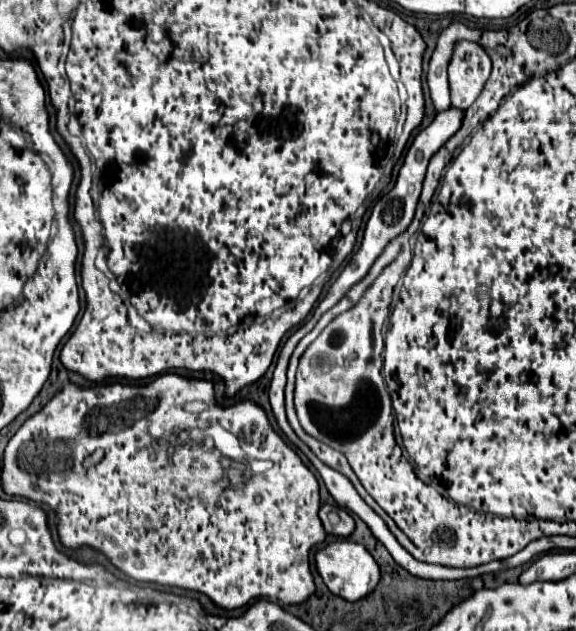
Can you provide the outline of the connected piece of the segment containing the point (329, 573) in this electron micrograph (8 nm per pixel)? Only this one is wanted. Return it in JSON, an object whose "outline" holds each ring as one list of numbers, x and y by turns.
{"outline":[[338,541,338,543,332,543,328,547,324,547,322,551,316,553,316,567,318,567,318,573,322,575,326,587,346,599,346,601,360,601,364,599,366,595,370,595,378,581,380,581,380,569,378,569,378,563,374,561,374,557,364,549,364,545,360,543,352,543,352,541]]}

